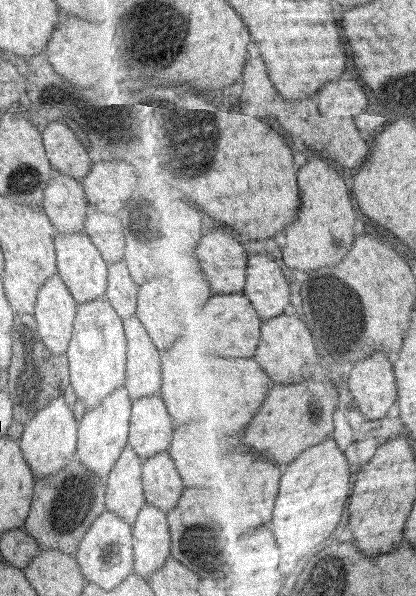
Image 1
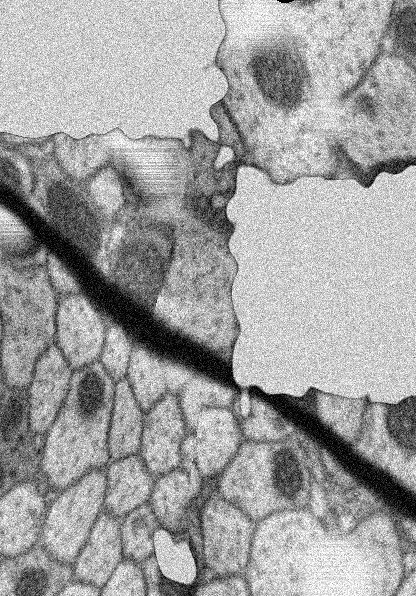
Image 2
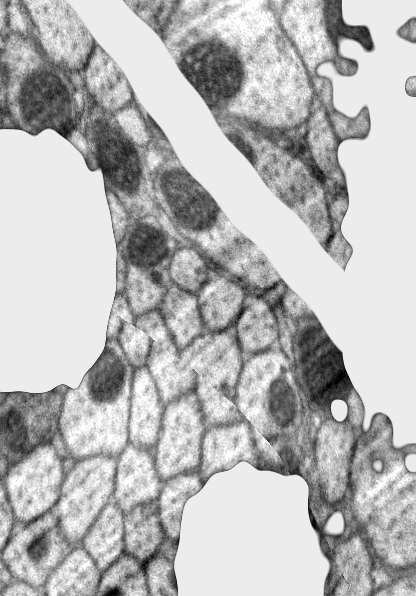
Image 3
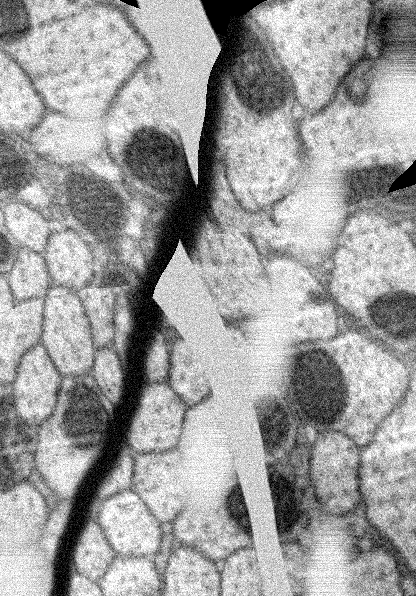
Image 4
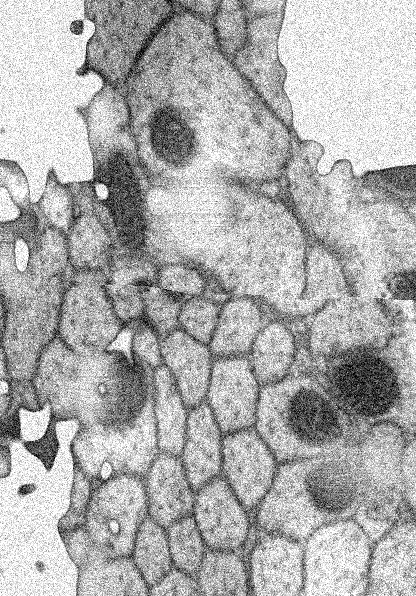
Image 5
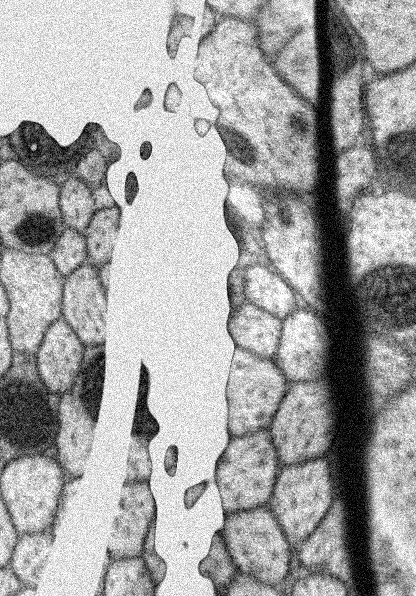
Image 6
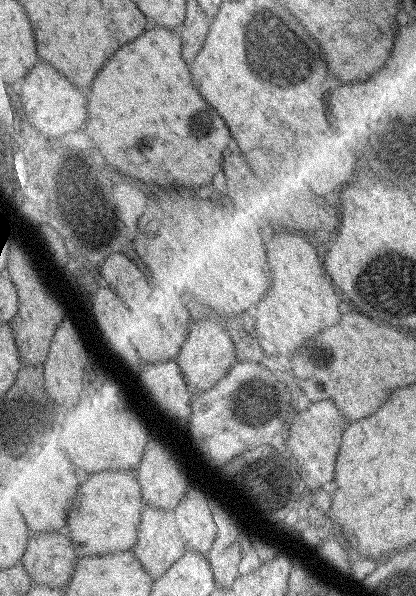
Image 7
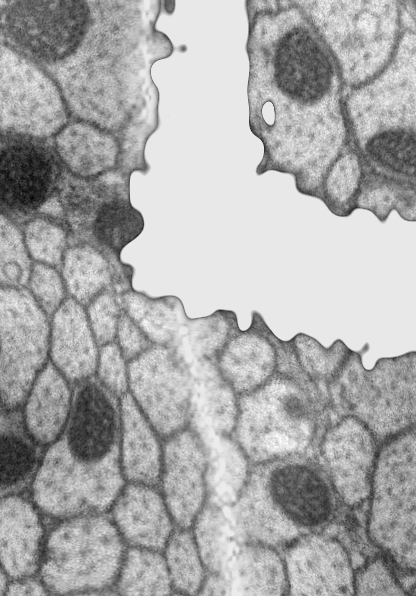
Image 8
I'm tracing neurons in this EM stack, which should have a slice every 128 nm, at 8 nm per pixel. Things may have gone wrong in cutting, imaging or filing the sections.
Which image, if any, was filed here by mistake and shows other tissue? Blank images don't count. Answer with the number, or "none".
none

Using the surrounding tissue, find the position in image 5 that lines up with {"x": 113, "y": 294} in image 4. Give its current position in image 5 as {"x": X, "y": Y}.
{"x": 107, "y": 269}

